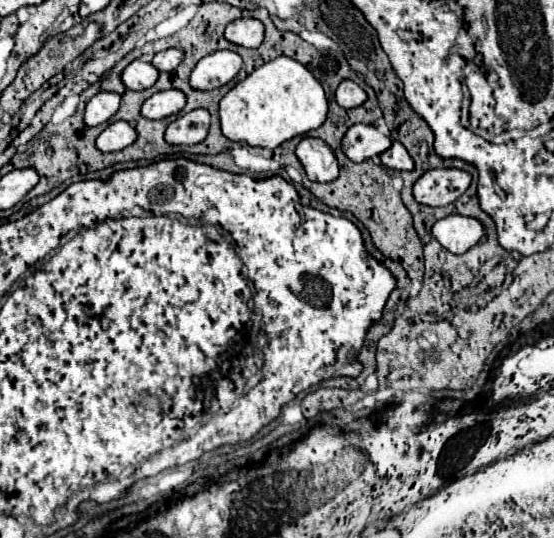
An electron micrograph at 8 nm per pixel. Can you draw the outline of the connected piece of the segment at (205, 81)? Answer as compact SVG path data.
M215 51L203 57L191 71L189 85L199 91L209 91L227 85L241 69L243 61L233 51Z

